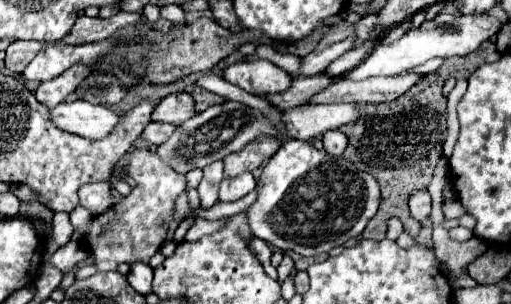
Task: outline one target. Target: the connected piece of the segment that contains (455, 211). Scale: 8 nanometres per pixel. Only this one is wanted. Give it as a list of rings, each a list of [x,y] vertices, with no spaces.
[[[457,198],[443,200],[441,208],[443,208],[443,214],[445,214],[445,218],[447,218],[447,220],[451,220],[451,218],[459,218],[459,216],[463,216],[463,214],[465,214],[465,208],[459,204],[459,200],[457,200]]]

